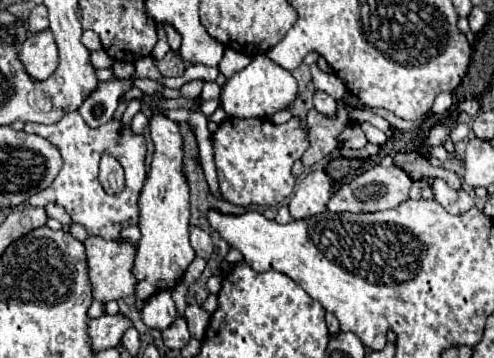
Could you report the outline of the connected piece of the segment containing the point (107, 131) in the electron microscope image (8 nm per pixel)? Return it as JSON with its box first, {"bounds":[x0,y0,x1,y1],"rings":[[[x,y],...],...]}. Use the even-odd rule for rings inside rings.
{"bounds":[26,111,146,239],"rings":[[[72,111],[64,115],[62,121],[54,125],[38,125],[38,123],[26,123],[26,133],[36,133],[44,139],[48,139],[52,145],[56,145],[62,153],[64,165],[54,179],[50,187],[46,187],[40,193],[34,193],[28,203],[32,207],[46,207],[46,199],[52,199],[54,203],[62,205],[74,223],[80,223],[88,229],[88,235],[98,235],[102,239],[118,239],[120,229],[126,225],[138,223],[138,195],[146,179],[146,139],[142,135],[134,135],[130,129],[124,129],[122,135],[118,135],[120,121],[108,121],[98,129],[88,127],[78,111]],[[102,153],[112,155],[120,161],[124,167],[124,179],[126,185],[118,195],[108,195],[104,187],[100,185],[98,177],[98,163]]]}

